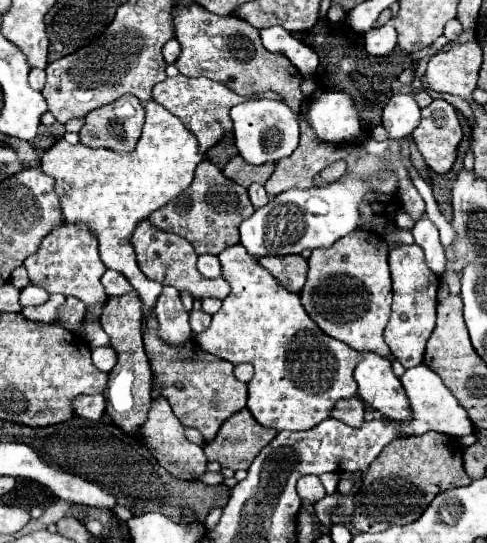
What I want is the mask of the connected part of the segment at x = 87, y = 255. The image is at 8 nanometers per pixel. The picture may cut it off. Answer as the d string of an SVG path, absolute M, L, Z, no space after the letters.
M64 223L60 229L54 229L52 233L48 233L42 239L40 249L24 261L24 267L28 269L30 281L44 287L48 293L74 295L84 301L86 317L82 319L82 323L78 327L78 335L86 337L86 327L92 323L98 323L98 317L92 315L92 309L98 305L104 305L108 299L108 295L100 283L100 277L104 275L106 267L98 257L96 237L92 237L92 233L88 233L88 229L84 229L84 225Z

